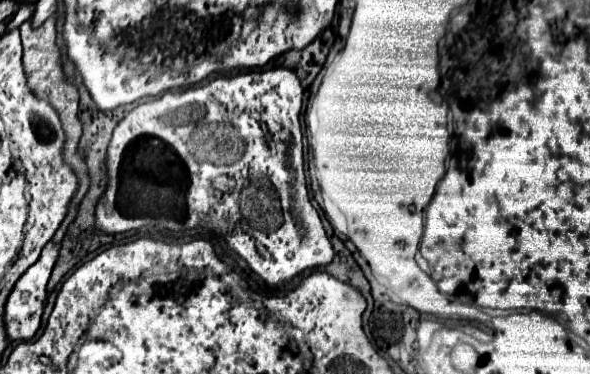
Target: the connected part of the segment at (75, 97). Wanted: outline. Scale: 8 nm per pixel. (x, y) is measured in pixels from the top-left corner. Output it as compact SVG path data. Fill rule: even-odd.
M49 17L41 27L33 27L31 19L25 21L19 29L21 29L21 41L23 41L23 67L27 73L27 81L31 91L39 97L39 99L47 99L55 111L59 113L59 117L63 119L63 127L65 127L65 135L69 135L69 143L67 145L77 145L81 139L81 121L77 117L77 105L79 105L79 91L77 87L65 79L63 75L63 65L61 65L61 51L57 47L57 17Z

